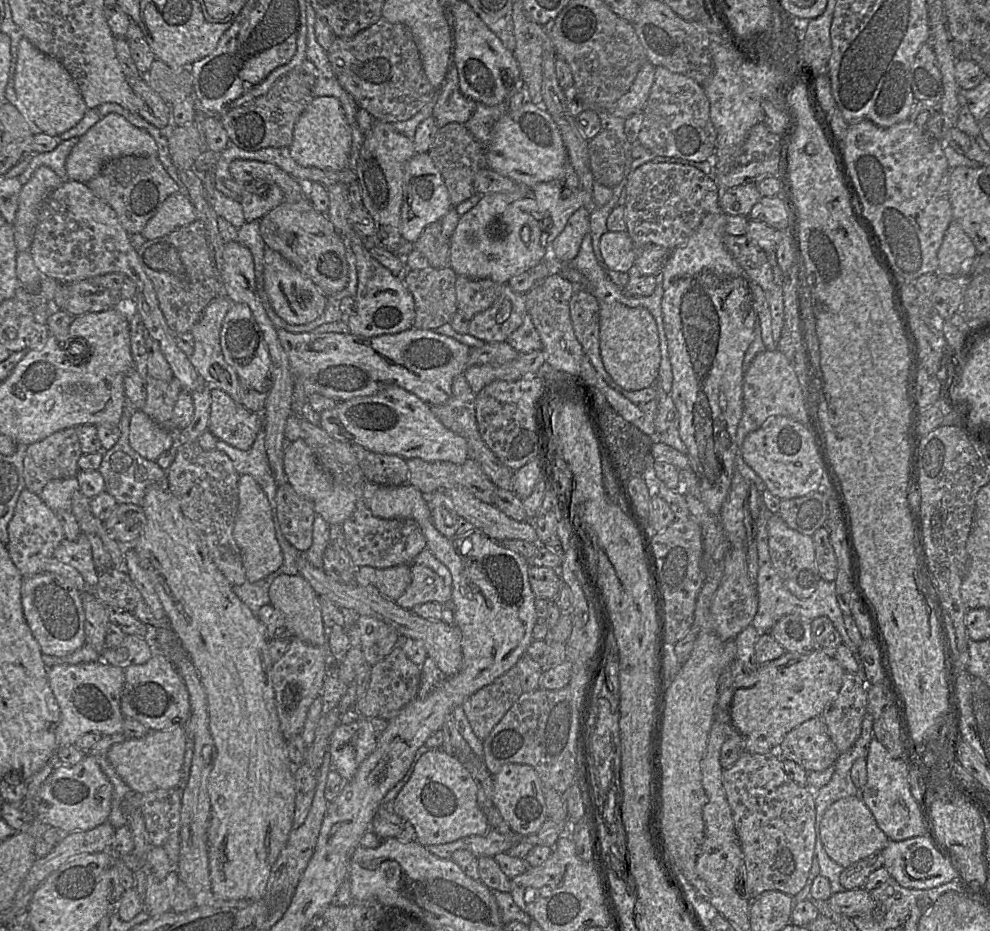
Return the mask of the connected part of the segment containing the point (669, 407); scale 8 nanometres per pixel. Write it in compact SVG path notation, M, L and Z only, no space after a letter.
M658 387L657 401L658 409L654 419L657 441L674 448L684 455L688 455L688 449L679 433L679 413L670 394L666 394Z

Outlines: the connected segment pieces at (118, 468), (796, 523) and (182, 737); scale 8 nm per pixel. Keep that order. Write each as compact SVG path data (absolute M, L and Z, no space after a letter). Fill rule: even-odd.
M125 399L124 412L120 420L120 430L121 436L117 443L108 451L103 452L103 459L99 467L99 472L102 474L104 479L105 491L113 496L117 504L131 503L136 505L141 505L147 488L152 484L165 484L166 480L166 470L161 468L155 461L147 460L140 456L129 444L129 426L132 415L137 411L137 409L127 402ZM140 472L142 480L138 481L136 479L136 474Z
M818 491L798 498L782 499L777 515L791 529L812 536L825 526L828 518L827 500Z
M179 726L160 731L151 730L143 737L128 738L123 742L115 743L108 751L108 759L132 791L147 793L178 786L185 750L186 731L184 726Z

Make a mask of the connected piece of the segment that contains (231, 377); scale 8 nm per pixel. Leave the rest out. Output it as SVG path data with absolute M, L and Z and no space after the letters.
M223 294L207 306L191 330L194 338L194 352L189 359L197 373L211 389L220 389L228 393L240 405L240 380L235 370L225 361L220 345L222 323L232 304Z

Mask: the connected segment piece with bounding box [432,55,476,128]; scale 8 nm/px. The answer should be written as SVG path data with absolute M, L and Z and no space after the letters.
M452 55L452 61L450 61L446 79L439 90L432 116L439 128L451 122L464 124L475 108L476 102L460 90L458 70Z

